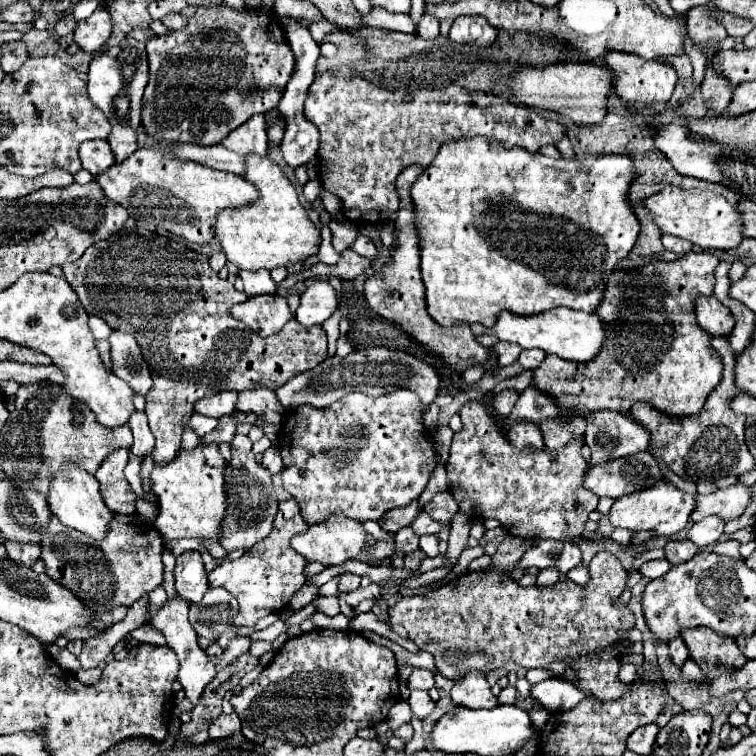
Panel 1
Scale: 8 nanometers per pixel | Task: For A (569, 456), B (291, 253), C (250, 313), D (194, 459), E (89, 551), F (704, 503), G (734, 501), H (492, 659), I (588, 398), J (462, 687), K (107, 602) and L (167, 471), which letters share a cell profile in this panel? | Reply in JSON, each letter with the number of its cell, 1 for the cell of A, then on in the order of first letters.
{"A":1,"B":2,"C":3,"D":4,"E":5,"F":6,"G":6,"H":7,"I":8,"J":9,"K":5,"L":4}

